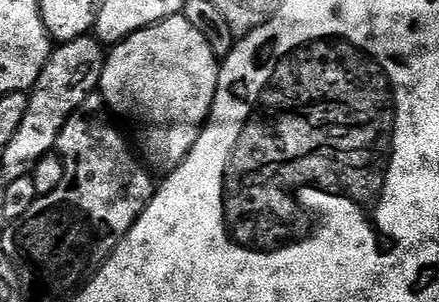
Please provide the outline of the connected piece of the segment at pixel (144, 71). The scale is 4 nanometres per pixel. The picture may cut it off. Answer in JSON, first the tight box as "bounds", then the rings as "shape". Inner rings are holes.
{"bounds":[98,16,220,172],"shape":[[[175,16],[157,22],[154,26],[137,30],[135,34],[113,47],[106,55],[98,90],[107,106],[119,119],[131,118],[132,121],[139,122],[141,157],[155,171],[158,169],[162,170],[161,172],[169,172],[186,159],[188,152],[196,144],[198,131],[205,126],[206,119],[210,117],[210,109],[214,106],[218,87],[219,69],[220,60],[214,55],[212,48],[208,48],[208,40],[204,40],[204,36],[200,36],[200,32],[196,32],[196,28],[188,24],[185,16]]]}

